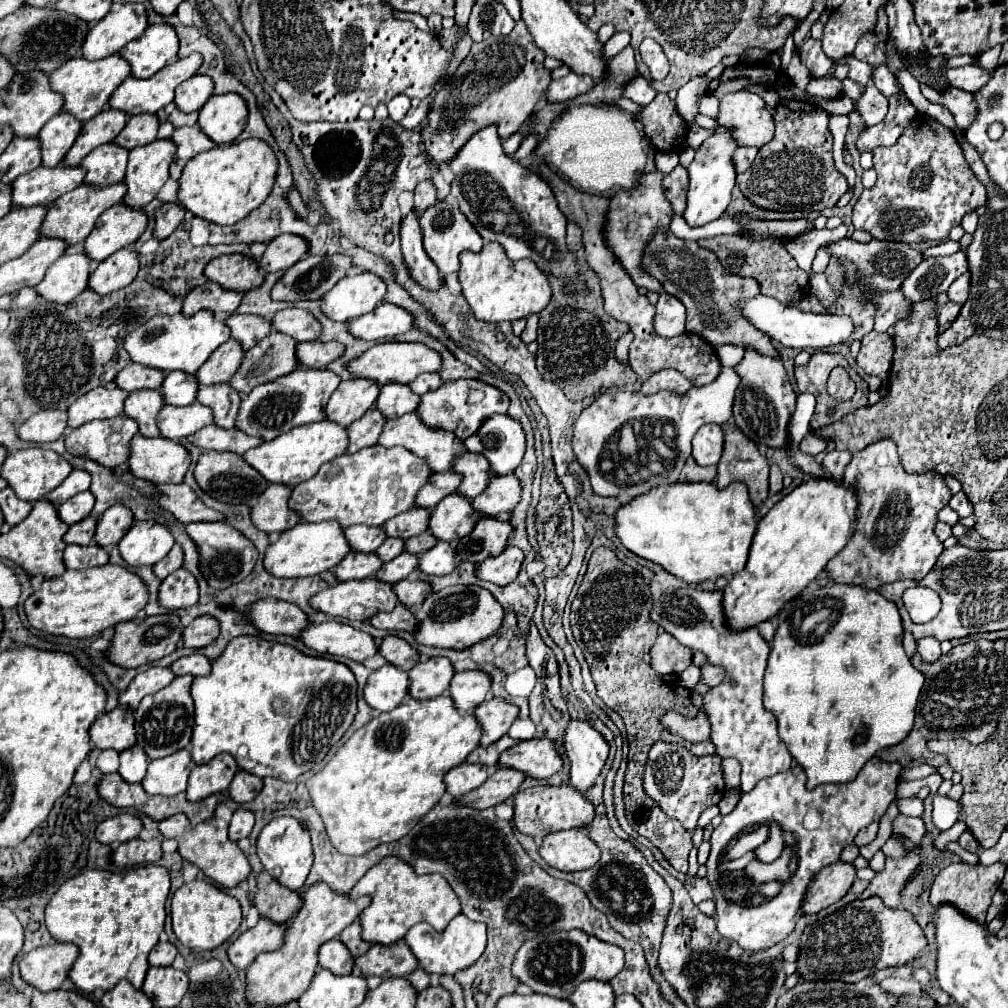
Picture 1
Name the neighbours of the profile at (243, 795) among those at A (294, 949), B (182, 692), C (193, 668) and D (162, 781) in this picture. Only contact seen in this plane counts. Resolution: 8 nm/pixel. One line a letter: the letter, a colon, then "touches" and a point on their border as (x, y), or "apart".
A: apart
B: apart
C: apart
D: apart

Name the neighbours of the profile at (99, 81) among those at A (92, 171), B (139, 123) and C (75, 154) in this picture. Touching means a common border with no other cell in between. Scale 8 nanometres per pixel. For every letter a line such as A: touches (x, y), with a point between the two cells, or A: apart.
A: apart
B: apart
C: touches (96, 114)

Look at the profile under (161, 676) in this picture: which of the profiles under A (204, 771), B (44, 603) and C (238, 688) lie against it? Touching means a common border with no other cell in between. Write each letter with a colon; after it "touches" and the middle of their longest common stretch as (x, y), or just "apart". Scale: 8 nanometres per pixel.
A: apart
B: apart
C: apart

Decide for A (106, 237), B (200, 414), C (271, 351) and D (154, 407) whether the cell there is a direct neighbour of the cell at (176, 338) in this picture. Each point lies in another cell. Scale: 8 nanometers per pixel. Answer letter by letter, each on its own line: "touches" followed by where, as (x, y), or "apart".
A: apart
B: apart
C: apart
D: apart

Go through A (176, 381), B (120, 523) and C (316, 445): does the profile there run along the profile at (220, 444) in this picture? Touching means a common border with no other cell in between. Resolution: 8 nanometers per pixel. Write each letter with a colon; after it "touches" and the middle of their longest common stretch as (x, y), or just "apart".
A: apart
B: apart
C: touches (252, 447)

